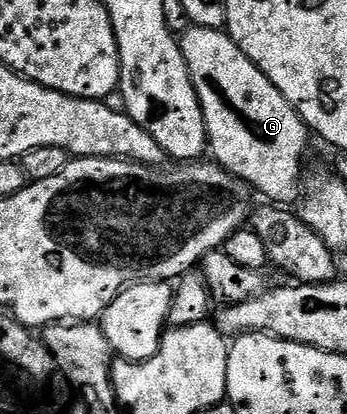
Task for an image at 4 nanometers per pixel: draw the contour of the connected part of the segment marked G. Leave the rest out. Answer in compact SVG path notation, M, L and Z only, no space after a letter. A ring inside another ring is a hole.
M195 25L181 34L180 44L182 46L182 54L186 60L186 66L190 72L190 78L194 84L194 90L198 96L198 102L202 108L202 114L204 115L204 123L206 124L206 140L208 142L209 152L212 154L213 160L217 164L221 165L223 169L226 169L234 177L239 177L241 181L246 182L250 186L251 190L260 192L274 203L286 203L282 201L294 201L297 202L300 197L300 189L298 193L298 184L303 184L304 173L302 177L302 160L306 157L306 133L308 134L308 126L303 121L300 114L295 111L292 106L286 102L284 95L279 91L275 85L269 81L264 75L264 71L258 69L258 62L248 59L248 55L244 55L244 51L240 51L240 47L237 45L230 34L221 29L205 29L199 25Z

